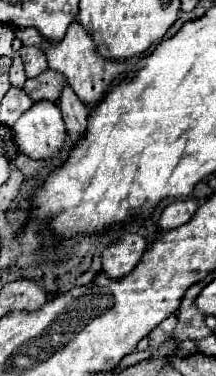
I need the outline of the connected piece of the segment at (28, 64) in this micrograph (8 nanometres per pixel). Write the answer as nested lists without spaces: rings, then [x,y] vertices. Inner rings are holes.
[[[23,46],[19,50],[21,54],[21,60],[23,60],[24,70],[27,78],[35,78],[47,70],[47,56],[41,48],[35,48],[35,46]]]

